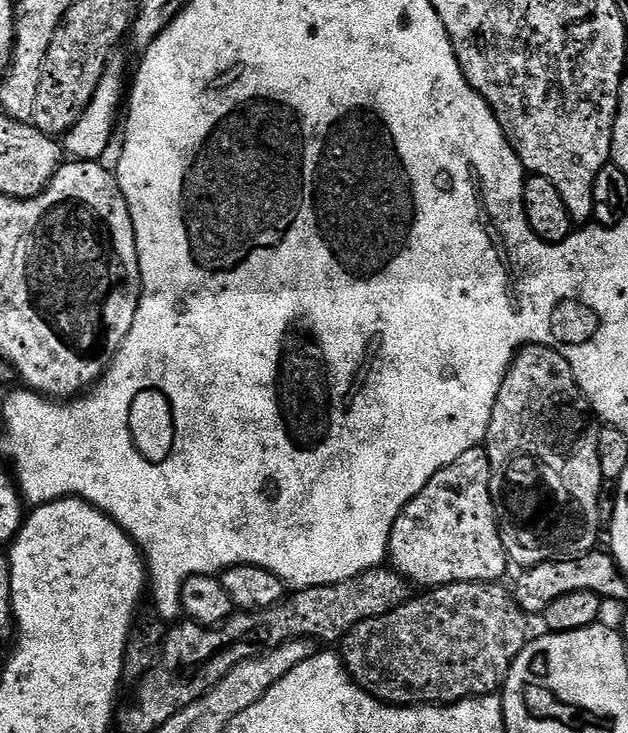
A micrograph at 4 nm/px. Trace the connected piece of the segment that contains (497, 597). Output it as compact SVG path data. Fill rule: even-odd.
M462 582L461 584L444 584L440 588L421 591L421 596L413 595L405 604L398 606L398 610L390 610L378 619L366 622L358 622L339 641L338 655L344 662L349 674L352 675L356 685L362 690L366 690L384 704L395 704L397 706L443 706L445 704L459 704L467 702L473 696L491 696L499 693L504 687L504 680L508 676L508 671L512 668L512 663L516 660L516 655L524 648L530 639L528 633L529 617L518 606L515 595L511 591L504 589L505 585L500 582L491 584L471 584Z

